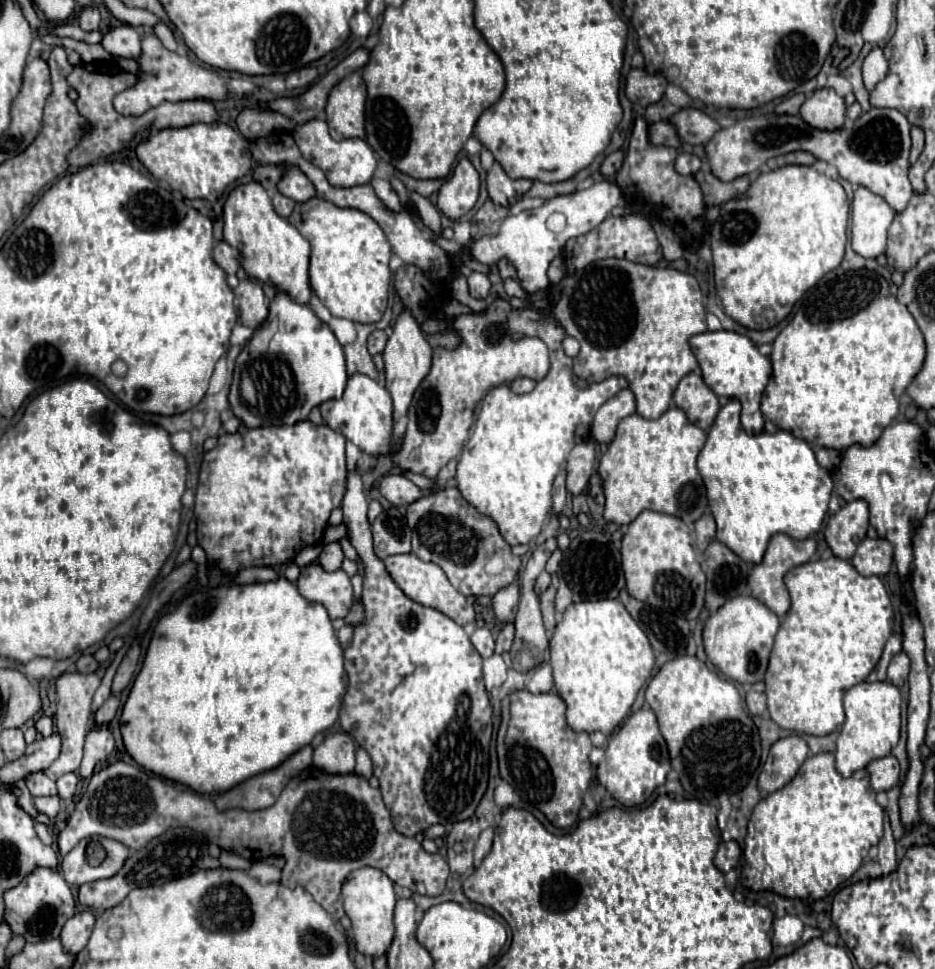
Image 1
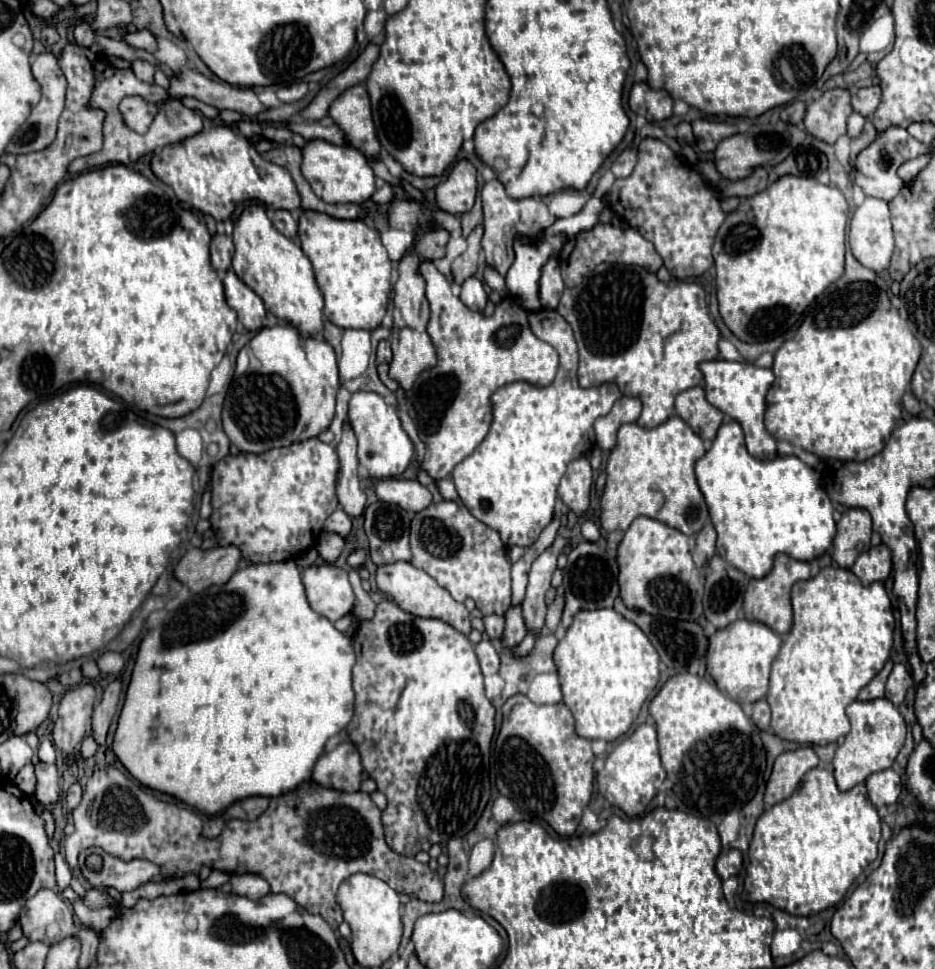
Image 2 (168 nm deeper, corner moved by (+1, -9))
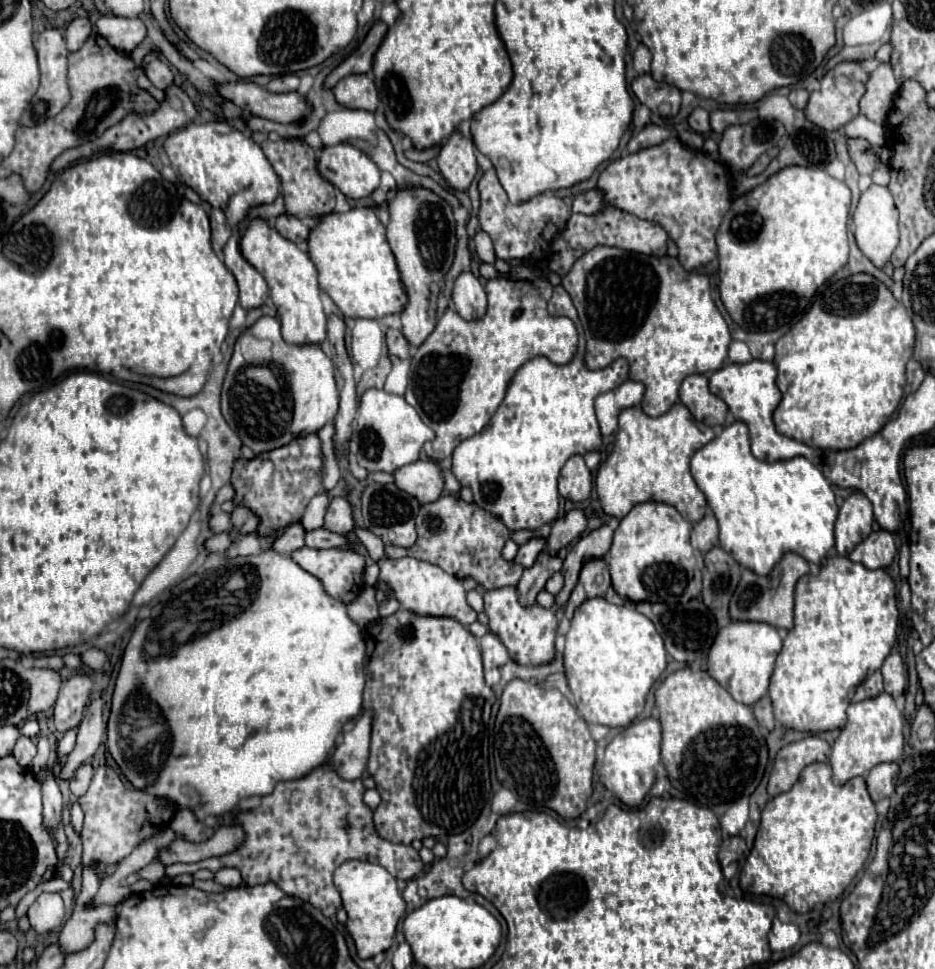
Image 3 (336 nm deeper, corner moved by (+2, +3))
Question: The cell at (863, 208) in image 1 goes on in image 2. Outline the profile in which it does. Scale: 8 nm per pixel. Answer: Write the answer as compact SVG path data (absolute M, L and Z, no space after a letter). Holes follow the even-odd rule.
M866 197L850 221L848 239L854 257L864 267L876 273L888 269L894 251L888 203L876 197Z

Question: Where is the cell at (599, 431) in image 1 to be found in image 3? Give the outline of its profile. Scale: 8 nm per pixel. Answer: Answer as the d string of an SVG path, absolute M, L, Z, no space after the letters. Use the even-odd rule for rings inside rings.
M625 381L617 389L601 393L595 399L595 413L601 427L601 435L609 437L617 431L617 417L627 407L639 407L643 397L643 383L637 381Z

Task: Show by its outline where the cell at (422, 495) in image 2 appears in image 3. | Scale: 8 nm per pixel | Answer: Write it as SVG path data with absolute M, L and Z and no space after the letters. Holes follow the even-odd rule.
M431 459L415 461L393 471L395 485L419 503L431 503L443 493L443 475Z

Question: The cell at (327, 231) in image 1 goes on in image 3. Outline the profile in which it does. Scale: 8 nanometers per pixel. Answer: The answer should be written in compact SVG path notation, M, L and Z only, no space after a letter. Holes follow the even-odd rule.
M355 207L347 213L327 213L319 217L317 225L311 229L309 239L309 257L319 271L319 287L333 299L339 313L343 317L365 317L365 319L381 319L391 313L401 313L407 303L407 295L399 281L399 271L395 265L395 257L385 237L385 227L369 207Z

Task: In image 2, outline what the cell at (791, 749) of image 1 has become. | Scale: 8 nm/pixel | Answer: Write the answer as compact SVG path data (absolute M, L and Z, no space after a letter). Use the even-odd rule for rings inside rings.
M800 747L796 751L782 753L774 763L770 781L766 783L764 803L776 805L776 803L788 799L798 789L806 771L818 767L818 763L820 763L820 759L812 747Z

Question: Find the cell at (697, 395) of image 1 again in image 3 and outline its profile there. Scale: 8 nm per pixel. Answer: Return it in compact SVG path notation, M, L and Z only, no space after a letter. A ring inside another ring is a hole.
M689 375L679 387L679 399L697 421L709 427L721 427L725 423L727 405L723 399L711 395L707 381L709 379L705 375Z

